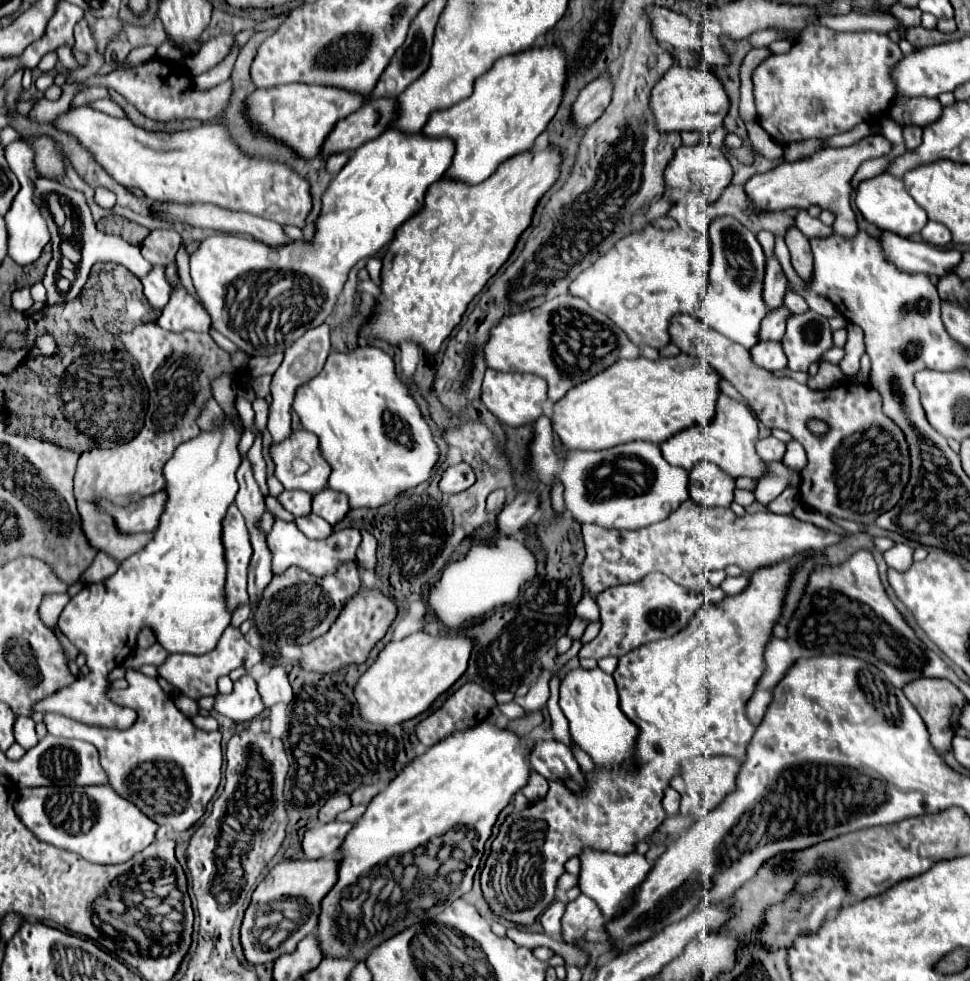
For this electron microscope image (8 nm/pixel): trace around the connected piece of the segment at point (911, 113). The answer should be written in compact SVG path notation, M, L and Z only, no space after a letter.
M896 97L892 107L888 109L888 117L896 121L900 127L906 125L918 125L918 127L928 127L928 123L936 123L942 115L942 105L938 99L906 99L906 97Z

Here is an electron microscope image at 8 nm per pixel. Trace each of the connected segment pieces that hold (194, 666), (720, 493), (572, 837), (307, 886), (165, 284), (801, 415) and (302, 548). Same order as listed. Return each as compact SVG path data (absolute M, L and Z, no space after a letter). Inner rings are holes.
M230 625L224 631L224 635L220 637L220 641L218 641L218 645L216 645L214 651L210 651L206 655L170 655L170 659L166 659L158 667L158 675L164 677L168 683L172 683L176 689L180 689L190 699L198 701L200 697L216 695L216 691L218 691L216 689L216 679L220 679L222 675L228 675L236 667L252 669L260 661L262 661L260 649L252 647L250 643L246 643L246 639L240 633L240 629L236 629L236 627Z
M708 461L690 471L688 489L690 497L704 507L730 507L734 501L734 479Z
M804 551L792 559L780 561L778 565L750 573L748 587L742 593L724 597L720 603L702 605L684 631L678 631L668 639L658 639L656 643L646 643L646 647L636 647L636 651L620 657L614 677L622 711L640 729L636 741L638 771L624 775L624 771L610 773L596 767L596 773L586 773L588 789L584 795L572 793L562 783L550 783L550 791L543 803L536 801L534 805L528 805L528 809L506 817L480 875L484 897L498 917L526 927L532 925L552 905L558 877L564 873L564 863L570 857L580 855L584 849L628 855L636 849L638 841L648 841L648 837L656 833L666 819L662 797L670 787L670 779L680 775L682 765L692 757L726 755L744 763L746 747L756 731L748 721L744 707L764 673L764 651L774 635L772 629L782 615L792 573L812 555L820 555L820 551Z
M296 859L278 863L266 879L256 887L250 907L246 909L240 939L244 945L244 955L250 963L268 963L276 961L284 953L292 953L296 945L316 931L320 917L320 901L328 895L328 889L336 885L340 859Z
M156 265L142 279L142 285L144 285L144 295L148 297L150 305L158 309L162 309L168 303L170 293L176 289L174 283L166 277L166 267L156 267Z
M674 315L668 333L670 343L682 353L712 363L712 367L750 403L752 411L766 427L788 431L802 443L808 455L808 463L800 471L798 487L802 505L816 509L824 517L874 523L880 513L890 511L900 501L910 475L908 443L900 427L882 413L882 399L876 389L848 383L828 389L810 389L786 377L776 379L752 363L748 349L712 331L692 315ZM810 419L824 421L828 433L814 435L806 427Z
M276 519L274 521L274 531L268 533L268 547L272 551L272 573L278 575L278 573L286 571L288 567L300 567L300 569L304 569L304 571L308 571L310 575L316 575L316 577L330 575L342 563L348 563L348 561L354 563L356 561L356 549L360 545L360 541L362 541L362 535L354 527L336 529L334 535L330 535L328 539L312 541L304 533L300 533L296 525Z

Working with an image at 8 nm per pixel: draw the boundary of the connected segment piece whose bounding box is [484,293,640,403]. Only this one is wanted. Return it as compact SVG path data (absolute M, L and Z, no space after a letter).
M558 295L536 309L520 315L504 317L492 331L484 345L484 359L488 369L506 373L536 373L548 381L548 399L556 403L578 383L598 375L614 365L618 359L634 359L640 349L612 323L604 313L588 307L584 299L574 295Z

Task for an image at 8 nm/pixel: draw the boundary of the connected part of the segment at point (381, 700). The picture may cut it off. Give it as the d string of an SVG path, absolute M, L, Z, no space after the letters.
M414 633L400 641L390 641L354 689L362 717L378 725L398 725L420 715L436 697L448 691L464 675L472 647L472 637L444 637L428 633Z

